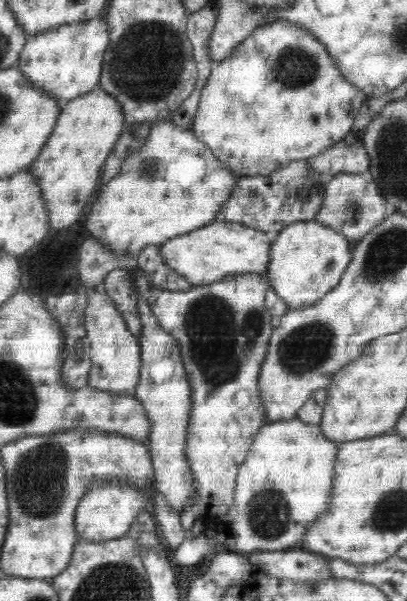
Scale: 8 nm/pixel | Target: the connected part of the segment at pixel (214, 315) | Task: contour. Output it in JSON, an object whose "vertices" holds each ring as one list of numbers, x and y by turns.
{"vertices":[[136,269,135,285,158,319,161,329,169,332,180,345,181,359,191,386,192,407,187,425,185,456,193,472,193,486,197,499,183,507,180,522,186,539,196,538,204,532,205,521,222,518,233,503,236,477,241,463,253,443,255,435,265,424,265,408,259,392,259,371,265,361,269,340,275,327,275,320,265,305,269,285,264,276,254,273,239,273,225,277,204,286,192,286,187,291,167,291,151,288,147,272]]}

